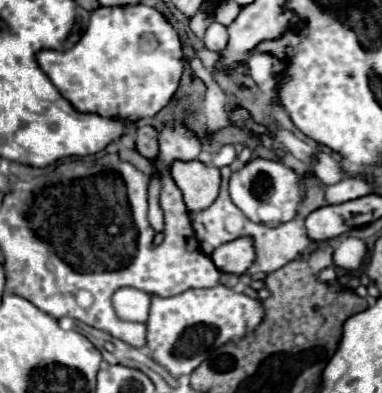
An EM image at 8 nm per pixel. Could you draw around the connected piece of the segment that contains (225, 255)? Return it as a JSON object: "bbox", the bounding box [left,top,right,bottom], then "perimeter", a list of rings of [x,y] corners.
{"bbox":[212,237,256,275],"perimeter":[[[238,237],[234,241],[228,241],[220,247],[216,247],[214,253],[212,253],[212,261],[216,263],[216,267],[220,271],[242,275],[256,261],[252,237]]]}

